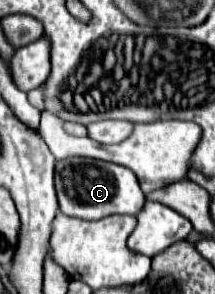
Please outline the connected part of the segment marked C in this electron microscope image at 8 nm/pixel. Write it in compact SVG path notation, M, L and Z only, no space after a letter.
M67 158L57 162L55 188L61 212L81 220L101 220L111 214L137 216L147 202L133 170L91 158Z

